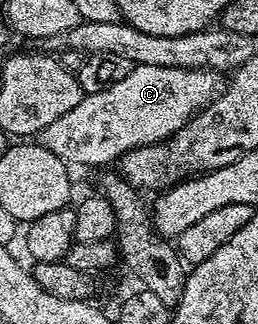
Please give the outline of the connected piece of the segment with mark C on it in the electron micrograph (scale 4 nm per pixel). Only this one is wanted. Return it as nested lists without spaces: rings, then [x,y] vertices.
[[[137,64],[116,85],[108,85],[102,91],[91,91],[83,94],[80,105],[64,113],[57,121],[52,121],[43,131],[38,132],[36,142],[48,153],[56,153],[67,165],[79,163],[82,167],[102,167],[105,163],[119,160],[136,147],[161,143],[169,140],[171,135],[189,123],[203,107],[214,102],[215,95],[222,90],[224,79],[219,72],[206,69],[188,69],[187,67],[165,67],[164,65]]]

